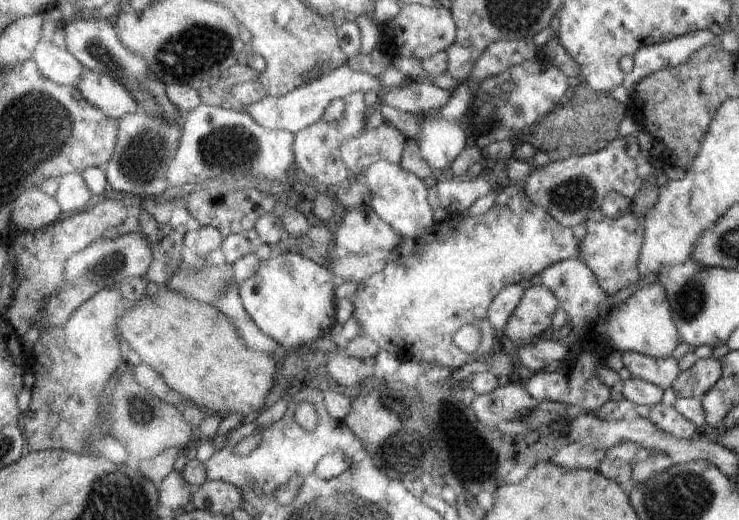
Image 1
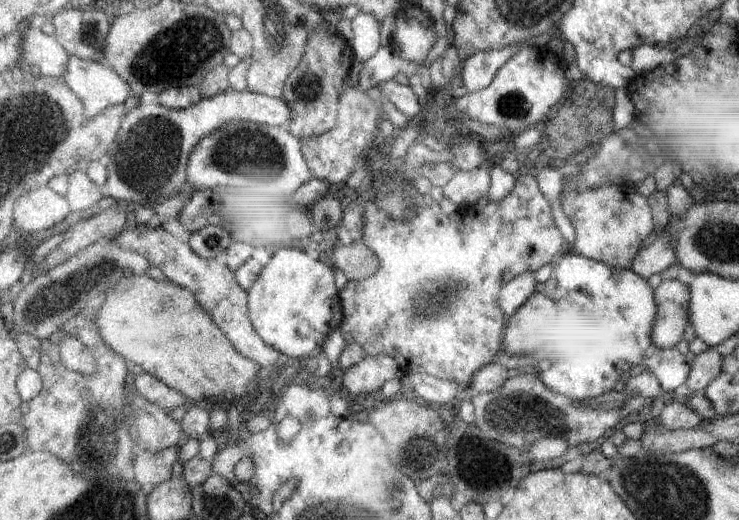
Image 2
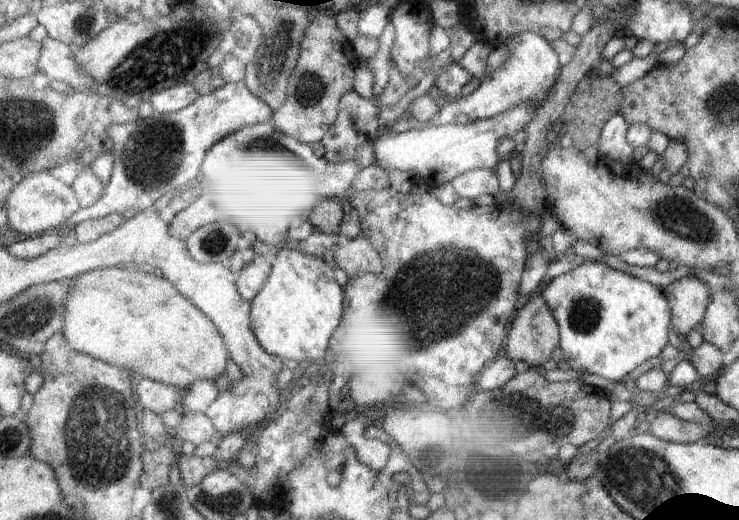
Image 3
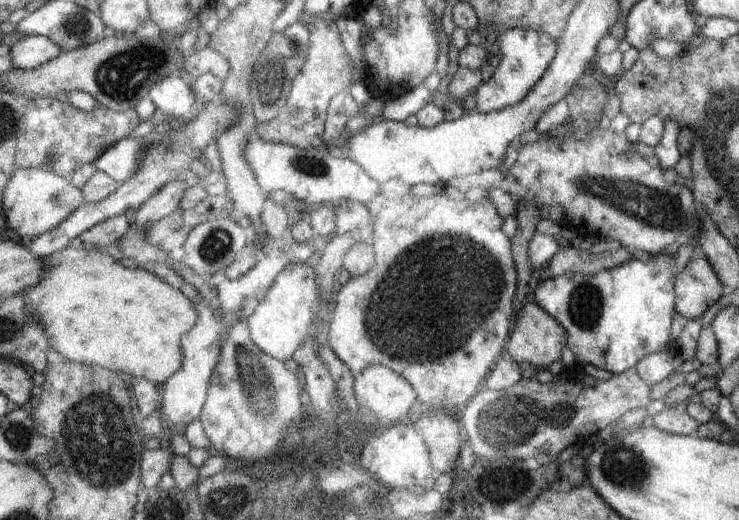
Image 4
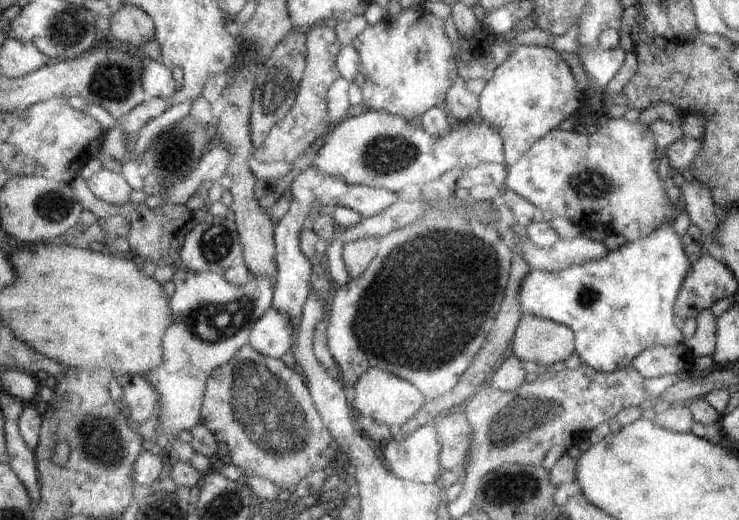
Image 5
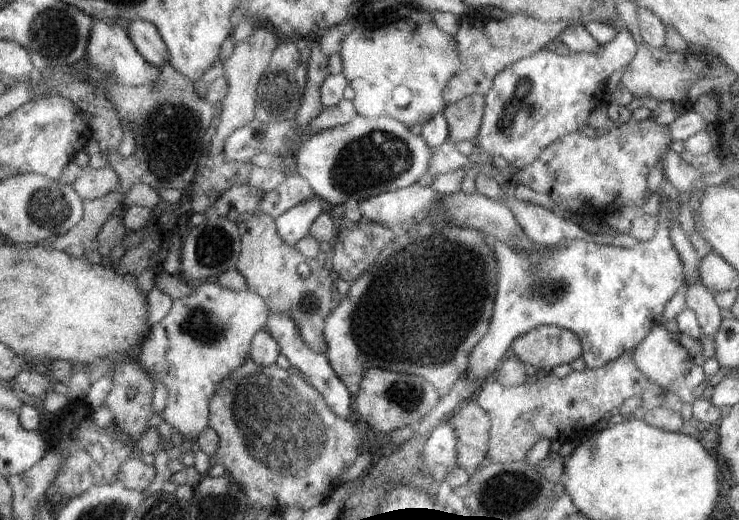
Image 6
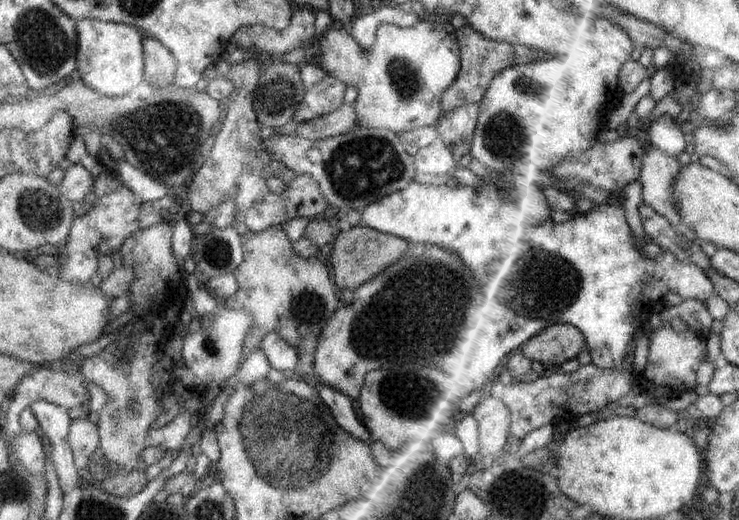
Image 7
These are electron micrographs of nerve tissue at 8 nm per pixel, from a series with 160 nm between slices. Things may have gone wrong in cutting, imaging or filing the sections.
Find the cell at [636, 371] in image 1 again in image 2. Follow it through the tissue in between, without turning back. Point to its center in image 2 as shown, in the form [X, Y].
[606, 315]

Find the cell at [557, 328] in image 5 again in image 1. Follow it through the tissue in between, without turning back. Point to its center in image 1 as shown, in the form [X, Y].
[537, 310]

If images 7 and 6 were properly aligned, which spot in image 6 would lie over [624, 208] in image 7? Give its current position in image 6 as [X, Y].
[622, 213]

